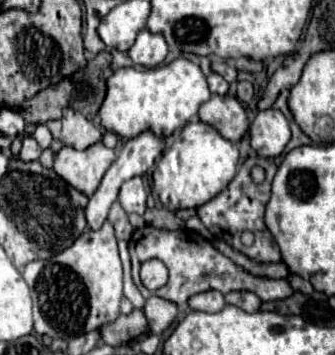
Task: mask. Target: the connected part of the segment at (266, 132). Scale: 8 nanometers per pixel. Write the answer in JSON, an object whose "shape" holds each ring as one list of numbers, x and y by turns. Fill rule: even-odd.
{"shape":[[270,108,258,112,250,126,250,144,260,156,264,158,280,156,288,140,290,140,288,120,280,110]]}

